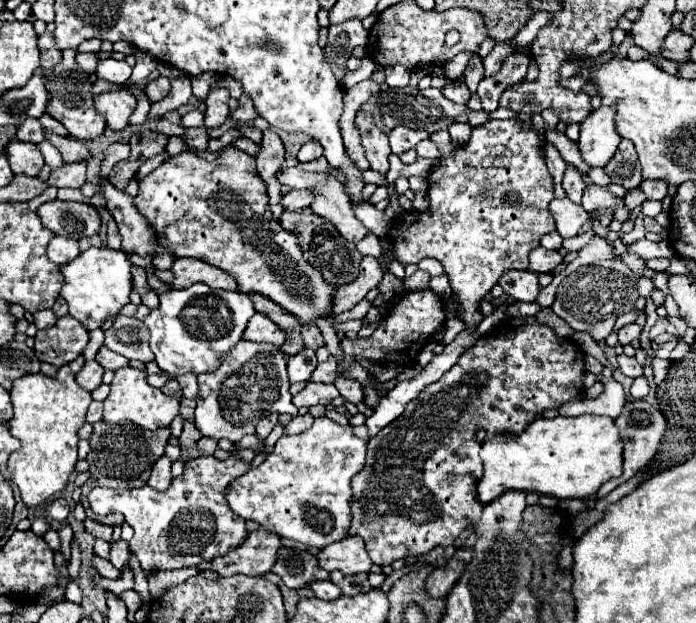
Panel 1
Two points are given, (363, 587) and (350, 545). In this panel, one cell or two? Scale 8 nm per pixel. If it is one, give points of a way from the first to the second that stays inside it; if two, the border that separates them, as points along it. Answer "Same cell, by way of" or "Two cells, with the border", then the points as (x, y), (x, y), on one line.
Two cells, with the border (330, 572), (339, 570), (341, 573), (344, 573), (348, 576), (358, 575), (361, 573), (367, 574)

